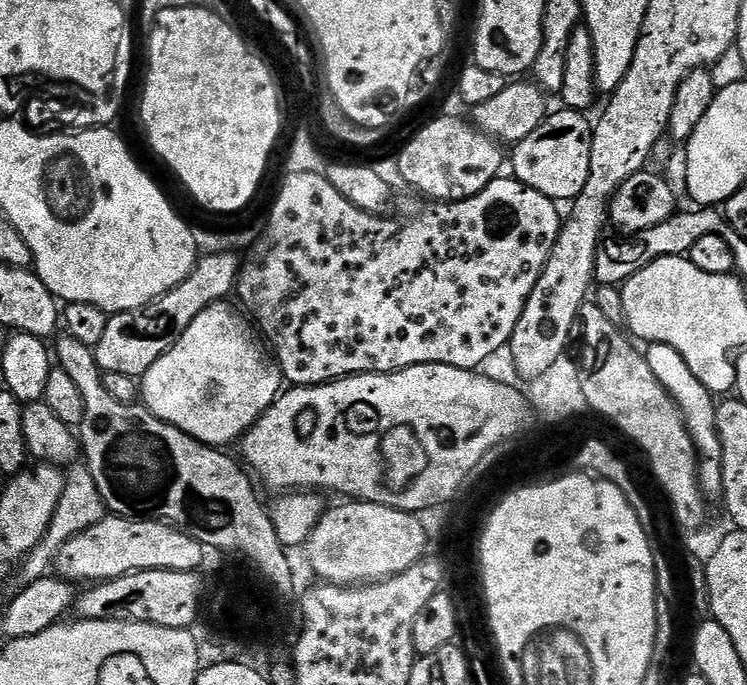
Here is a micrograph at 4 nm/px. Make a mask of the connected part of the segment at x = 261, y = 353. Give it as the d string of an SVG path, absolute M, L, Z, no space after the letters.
M227 301L211 304L186 328L182 338L141 377L143 405L158 419L212 447L224 448L246 433L273 404L284 386L283 372L253 323Z

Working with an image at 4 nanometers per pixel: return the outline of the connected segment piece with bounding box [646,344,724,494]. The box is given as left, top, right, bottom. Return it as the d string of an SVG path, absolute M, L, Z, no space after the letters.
M648 344L646 348L648 365L650 370L654 370L654 378L662 382L662 386L672 396L672 401L679 406L680 413L684 416L684 424L688 432L692 435L692 441L696 444L696 451L699 456L698 471L700 473L700 486L705 493L723 493L724 483L722 482L722 470L720 469L720 459L722 458L722 446L720 445L720 432L716 429L717 401L702 382L694 375L694 370L686 366L686 358L674 350L674 346L665 344Z

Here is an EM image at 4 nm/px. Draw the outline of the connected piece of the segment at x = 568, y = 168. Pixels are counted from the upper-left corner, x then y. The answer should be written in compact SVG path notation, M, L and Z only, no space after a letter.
M559 111L545 116L534 134L526 134L526 138L517 142L510 152L510 168L512 164L511 175L527 188L538 190L538 194L546 194L557 202L572 202L584 195L586 178L592 173L593 125L590 120L588 124L585 113Z

